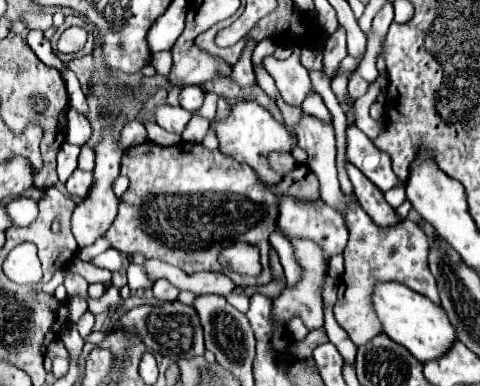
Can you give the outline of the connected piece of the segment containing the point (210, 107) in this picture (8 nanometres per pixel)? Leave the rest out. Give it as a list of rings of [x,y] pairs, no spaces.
[[[206,93],[206,99],[204,99],[204,105],[198,109],[198,111],[194,111],[192,115],[198,115],[198,117],[206,117],[206,119],[214,119],[214,115],[216,115],[216,99],[218,99],[218,95],[216,93]]]

